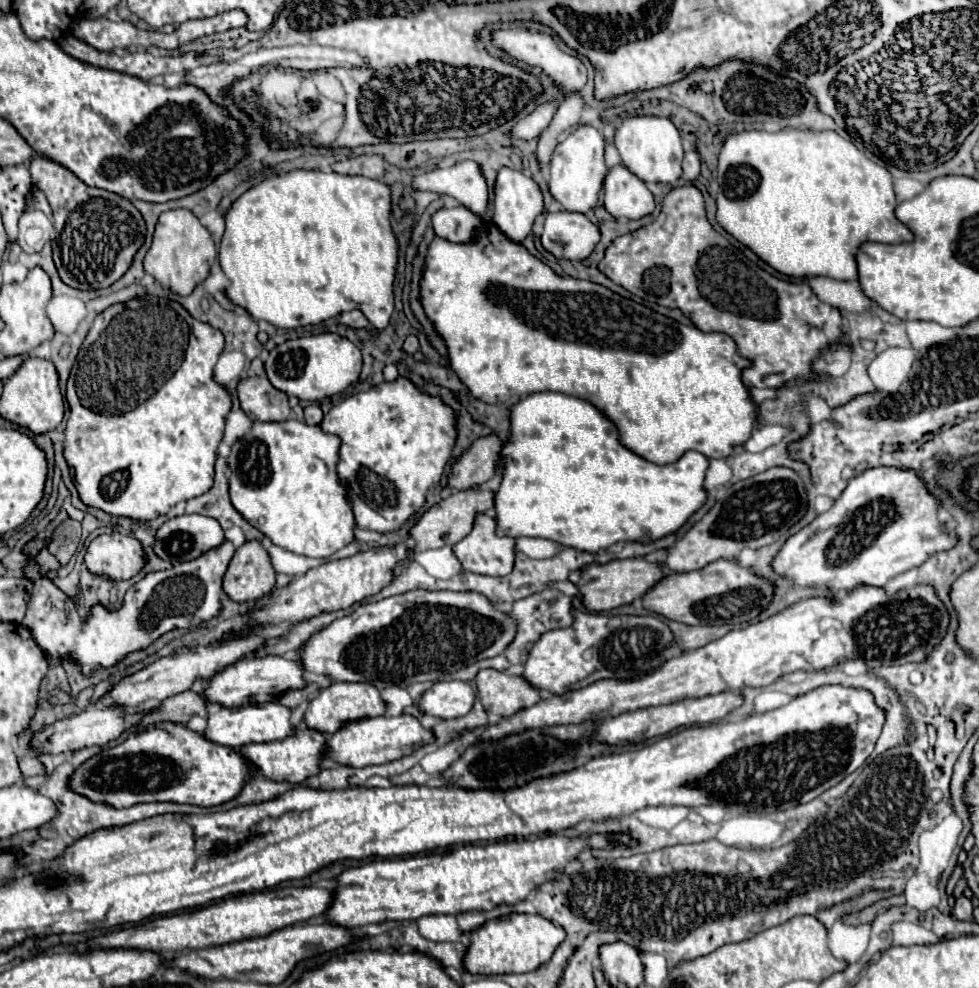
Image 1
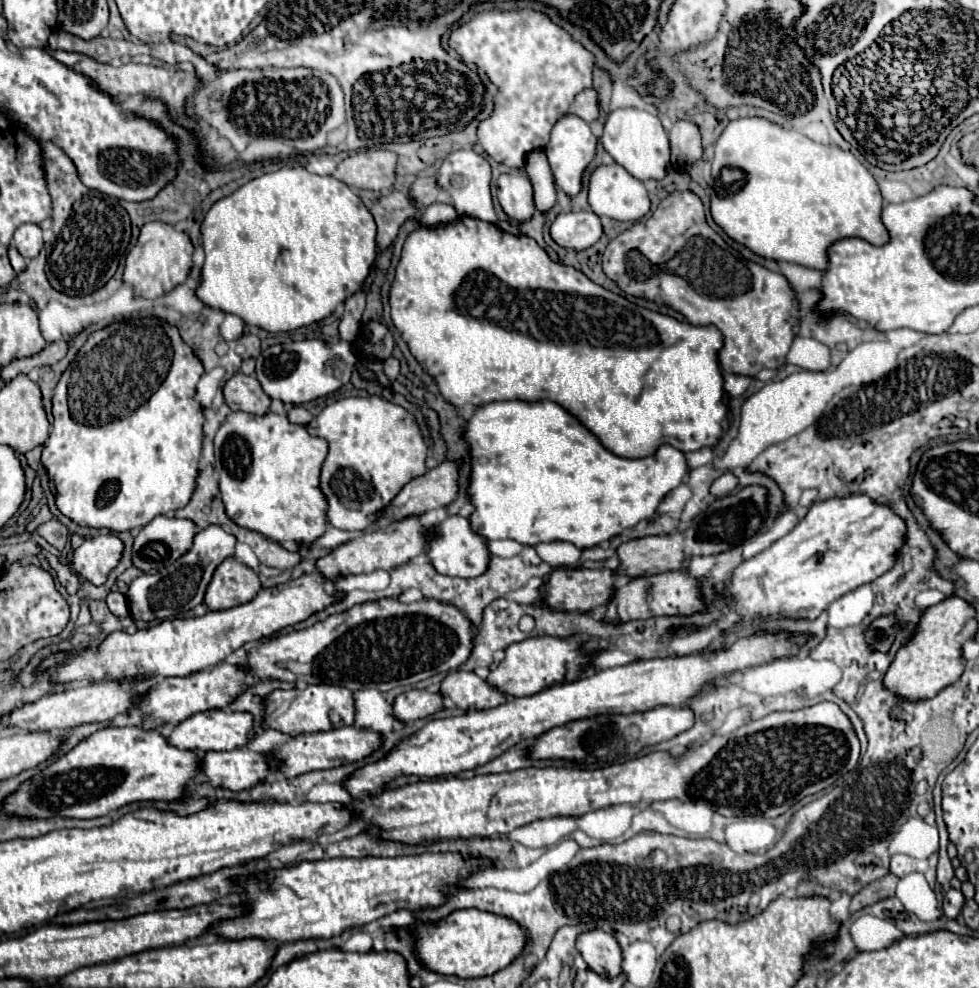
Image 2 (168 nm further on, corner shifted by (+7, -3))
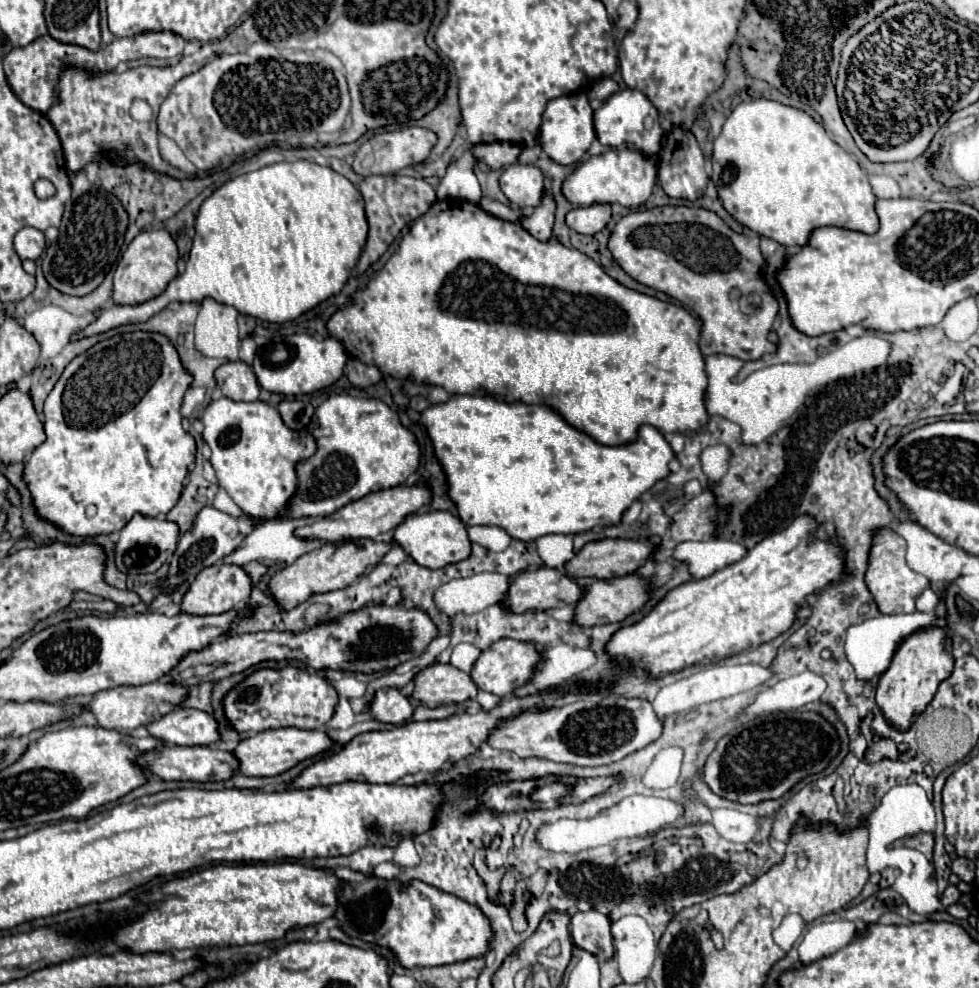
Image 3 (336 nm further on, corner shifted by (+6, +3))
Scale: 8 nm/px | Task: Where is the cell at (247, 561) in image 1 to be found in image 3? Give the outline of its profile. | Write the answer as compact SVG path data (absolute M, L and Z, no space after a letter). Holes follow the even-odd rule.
M236 564L208 566L208 568L204 568L204 572L200 572L200 576L196 576L190 590L186 592L186 596L182 600L182 612L198 614L198 616L222 614L232 608L244 606L250 600L250 592L252 592L252 580L250 580L248 572L242 570L240 566L236 566Z

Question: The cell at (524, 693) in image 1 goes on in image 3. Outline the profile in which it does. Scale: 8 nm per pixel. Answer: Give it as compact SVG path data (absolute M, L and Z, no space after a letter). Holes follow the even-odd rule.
M432 664L416 676L412 700L436 708L442 704L460 704L472 700L476 694L478 686L470 674L452 664Z

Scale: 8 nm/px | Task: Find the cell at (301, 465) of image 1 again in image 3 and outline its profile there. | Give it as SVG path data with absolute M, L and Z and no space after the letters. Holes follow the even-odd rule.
M230 398L214 400L206 406L204 440L212 450L210 464L216 470L220 488L252 518L278 520L288 508L298 488L296 464L316 452L316 438L306 430L292 430L284 424L278 408L256 402L234 402Z

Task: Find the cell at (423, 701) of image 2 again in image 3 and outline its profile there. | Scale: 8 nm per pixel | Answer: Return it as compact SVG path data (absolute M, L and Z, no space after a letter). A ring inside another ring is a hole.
M382 688L376 692L370 706L370 714L374 714L376 720L390 724L402 724L404 720L410 720L412 712L414 706L410 702L410 696L402 694L398 688Z

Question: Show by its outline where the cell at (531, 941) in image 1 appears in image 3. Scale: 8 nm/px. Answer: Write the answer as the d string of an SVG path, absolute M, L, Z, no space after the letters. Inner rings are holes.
M368 876L362 884L344 882L336 918L342 920L342 930L348 936L392 948L404 968L444 966L480 958L494 938L490 920L478 906L420 880L412 880L404 888L396 886L396 880L386 882L376 876Z

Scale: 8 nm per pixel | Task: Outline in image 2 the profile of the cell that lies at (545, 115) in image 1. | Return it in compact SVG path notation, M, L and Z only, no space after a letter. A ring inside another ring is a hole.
M523 8L523 10L487 10L487 12L481 12L481 14L477 14L473 20L469 20L469 22L461 24L459 28L453 28L453 30L451 30L451 34L449 34L449 46L461 56L461 60L463 60L465 64L477 66L479 70L483 70L485 76L491 80L491 84L495 84L495 88L497 88L495 108L493 108L491 116L489 116L487 120L483 120L483 122L477 124L477 142L479 142L479 146L481 146L493 160L497 160L497 162L501 162L501 164L505 164L505 166L509 166L509 168L523 168L523 166L525 166L525 160L527 160L527 156L529 156L529 152L533 152L533 150L543 150L543 146L547 146L547 142L549 142L549 132L551 132L553 124L555 124L563 114L567 114L567 110L569 110L573 98L575 98L579 92L583 92L585 88L591 88L591 84L593 84L595 56L593 56L581 42L573 40L571 34L569 34L565 28L561 28L559 24L555 24L545 12L539 12L539 10Z

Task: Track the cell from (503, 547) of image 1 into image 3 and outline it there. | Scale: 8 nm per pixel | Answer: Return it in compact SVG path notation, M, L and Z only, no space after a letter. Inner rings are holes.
M430 510L424 514L408 516L400 526L396 526L394 542L402 546L420 566L426 568L444 568L448 564L462 562L472 552L472 542L468 538L464 522L448 510Z

